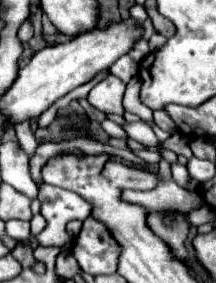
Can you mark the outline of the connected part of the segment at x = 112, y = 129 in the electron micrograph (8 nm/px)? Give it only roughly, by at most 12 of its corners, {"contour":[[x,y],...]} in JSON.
{"contour":[[109,119],[101,127],[111,137],[127,139],[124,129]]}

